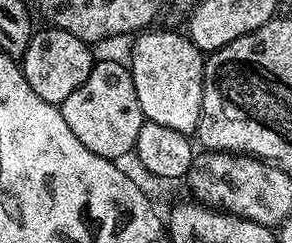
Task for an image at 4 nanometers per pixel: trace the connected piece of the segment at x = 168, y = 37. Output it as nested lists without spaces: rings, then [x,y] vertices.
[[[146,29],[133,39],[131,70],[135,81],[135,93],[139,97],[139,105],[148,122],[155,125],[167,125],[167,129],[175,129],[179,133],[192,136],[196,132],[201,116],[206,56],[191,42],[188,34],[181,32],[180,35],[177,31],[153,30]]]

